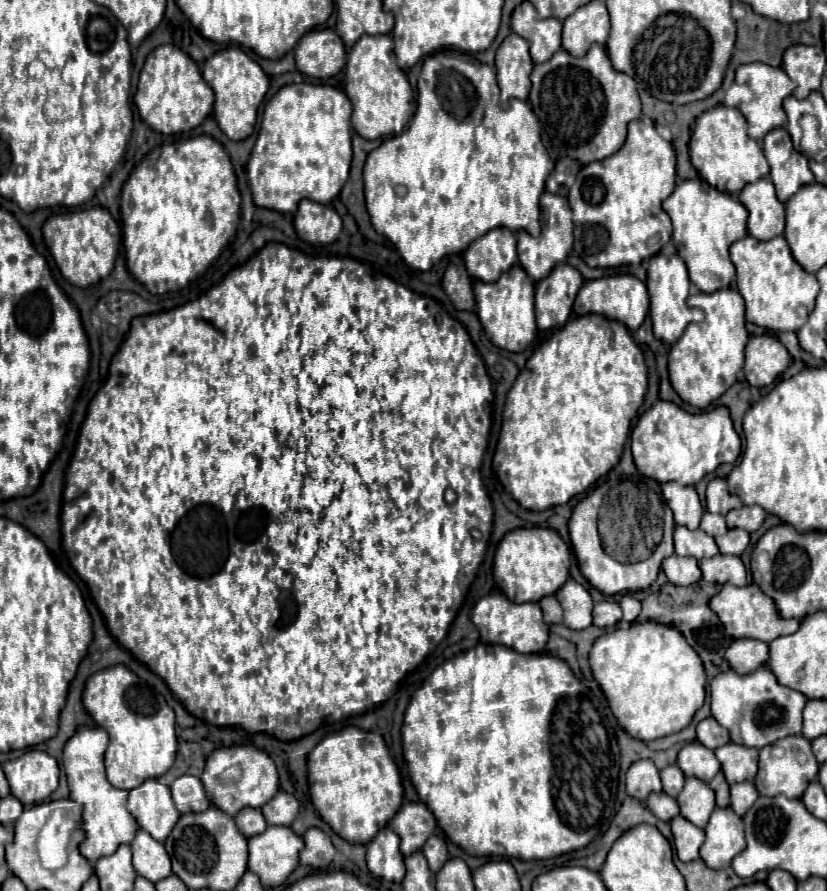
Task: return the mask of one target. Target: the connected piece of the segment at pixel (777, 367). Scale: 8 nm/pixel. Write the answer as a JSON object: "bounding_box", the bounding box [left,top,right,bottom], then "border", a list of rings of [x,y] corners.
{"bounding_box":[743,335,791,385],"border":[[[753,335],[745,347],[743,373],[749,385],[771,385],[791,363],[791,355],[775,335]]]}

